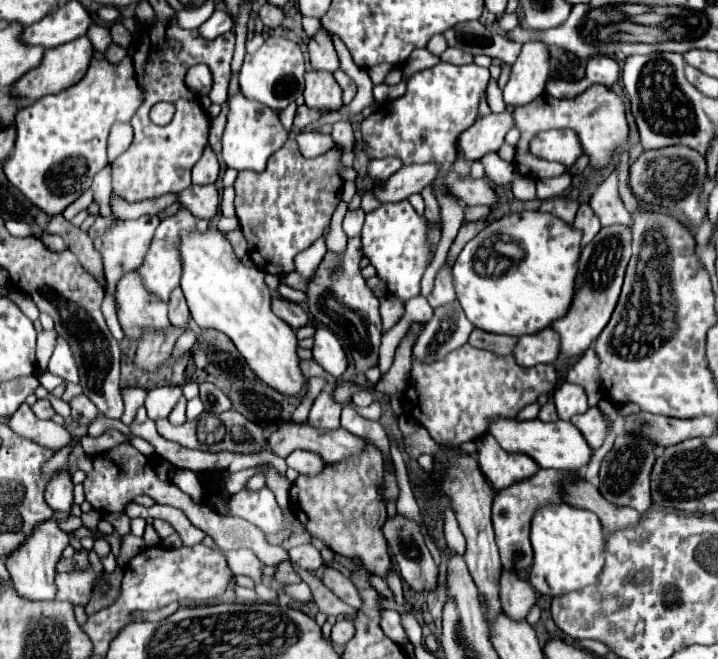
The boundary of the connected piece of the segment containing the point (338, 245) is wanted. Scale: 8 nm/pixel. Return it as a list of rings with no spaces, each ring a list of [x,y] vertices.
[[[341,202],[341,204],[337,206],[335,214],[333,214],[333,220],[331,220],[330,223],[330,231],[326,238],[327,249],[335,252],[335,254],[339,254],[339,252],[343,254],[343,250],[345,250],[345,246],[347,246],[347,236],[345,236],[343,228],[341,228],[341,222],[343,222],[345,212],[347,212],[347,204]]]

